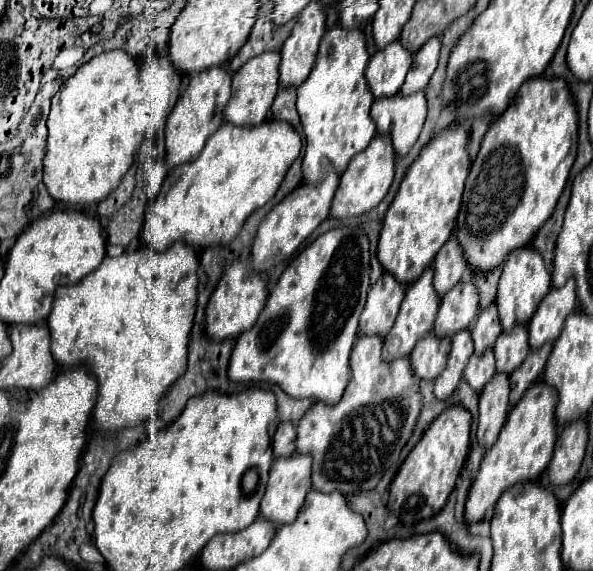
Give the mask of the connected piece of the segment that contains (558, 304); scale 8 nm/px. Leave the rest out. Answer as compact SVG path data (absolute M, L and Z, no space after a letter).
M568 278L564 286L550 288L550 292L538 304L534 316L528 322L530 348L536 350L544 342L554 342L560 336L566 316L576 308L576 282Z

